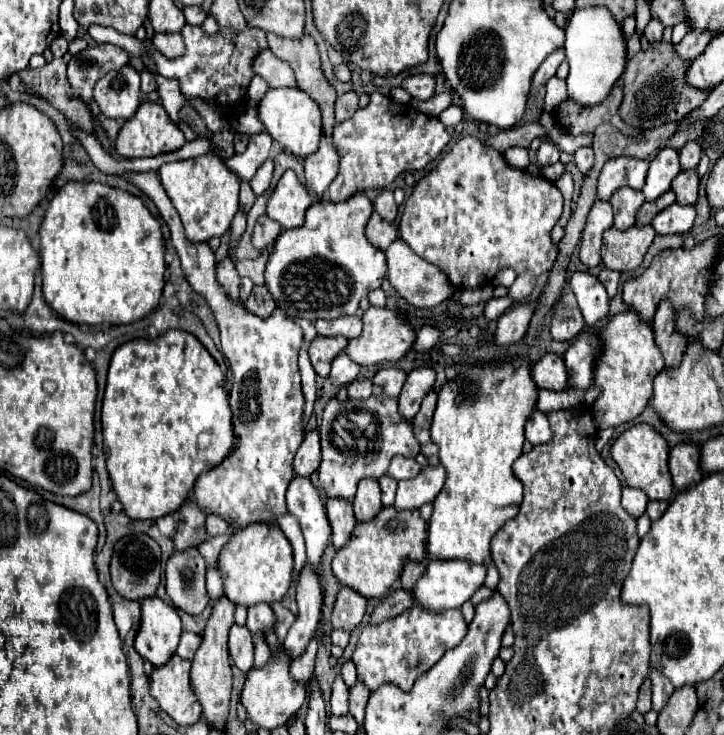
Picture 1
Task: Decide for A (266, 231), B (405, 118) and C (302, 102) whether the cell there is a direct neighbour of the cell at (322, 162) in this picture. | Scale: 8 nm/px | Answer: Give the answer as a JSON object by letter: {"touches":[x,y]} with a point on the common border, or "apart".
{"A":"apart","B":{"touches":[338,166]},"C":{"touches":[317,148]}}

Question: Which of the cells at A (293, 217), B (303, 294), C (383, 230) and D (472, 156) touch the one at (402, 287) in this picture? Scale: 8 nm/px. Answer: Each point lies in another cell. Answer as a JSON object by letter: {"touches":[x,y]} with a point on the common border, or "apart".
{"A":"apart","B":{"touches":[386,263]},"C":{"touches":[391,243]},"D":{"touches":[430,262]}}

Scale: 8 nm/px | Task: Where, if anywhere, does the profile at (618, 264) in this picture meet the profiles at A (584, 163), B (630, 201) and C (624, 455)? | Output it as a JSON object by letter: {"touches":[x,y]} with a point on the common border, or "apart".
{"A":"apart","B":{"touches":[624,229]},"C":"apart"}

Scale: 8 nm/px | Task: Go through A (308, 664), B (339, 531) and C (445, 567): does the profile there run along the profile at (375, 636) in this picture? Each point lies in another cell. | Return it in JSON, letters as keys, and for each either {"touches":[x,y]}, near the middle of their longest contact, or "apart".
{"A":"apart","B":"apart","C":{"touches":[435,611]}}

